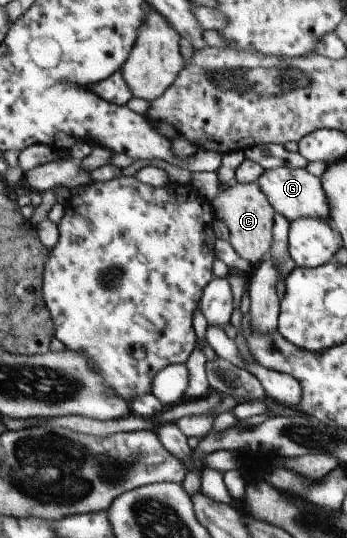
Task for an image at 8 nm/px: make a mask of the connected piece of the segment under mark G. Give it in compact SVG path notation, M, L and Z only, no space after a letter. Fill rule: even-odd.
M286 165L268 168L255 182L258 184L258 189L264 193L270 207L288 222L292 222L298 217L312 217L312 219L324 219L324 221L330 219L328 201L322 191L319 178L308 173L305 168L291 168Z

